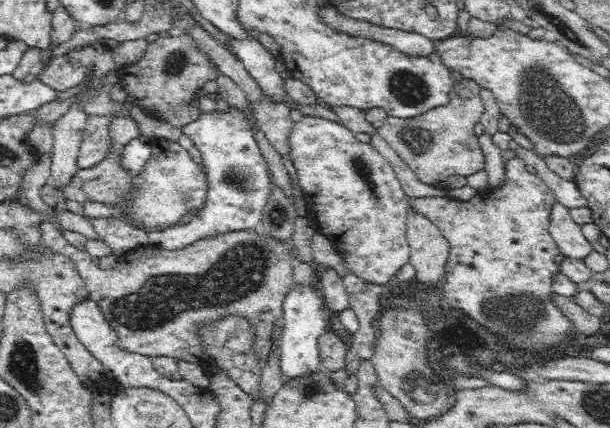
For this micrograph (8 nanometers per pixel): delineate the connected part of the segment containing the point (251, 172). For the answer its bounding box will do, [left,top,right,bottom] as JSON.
[148,102,274,250]

